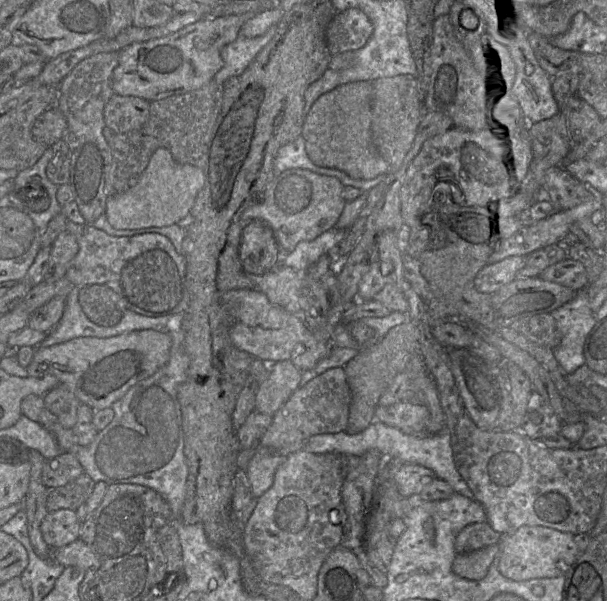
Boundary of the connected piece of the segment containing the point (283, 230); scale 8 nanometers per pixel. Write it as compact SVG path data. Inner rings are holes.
M307 169L286 170L276 175L263 192L251 194L251 204L243 212L242 218L244 218L245 225L241 231L243 232L248 223L259 223L266 232L268 228L271 233L274 232L270 236L271 242L275 242L273 235L276 236L281 247L289 253L300 242L314 240L320 234L335 227L345 203L342 190L343 184L334 176L319 174Z

